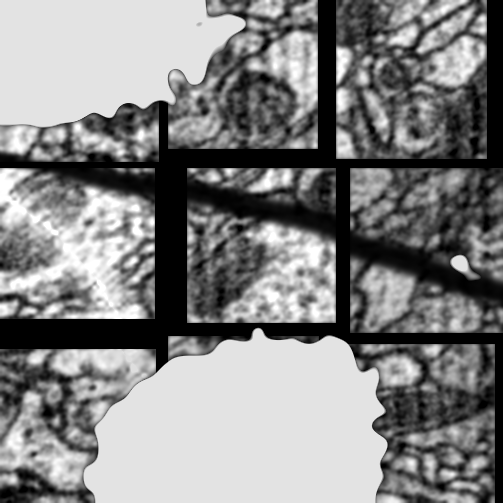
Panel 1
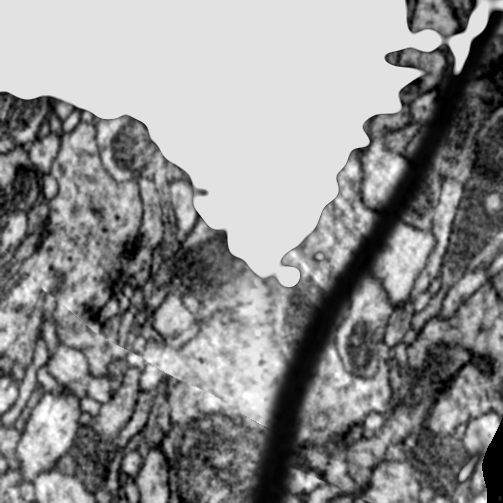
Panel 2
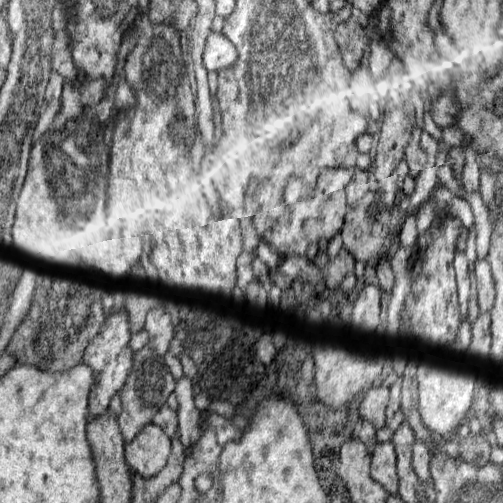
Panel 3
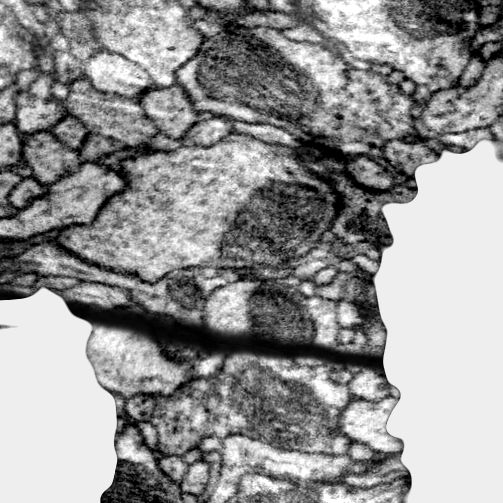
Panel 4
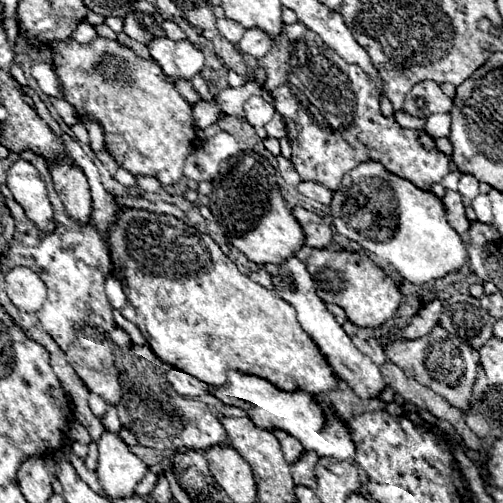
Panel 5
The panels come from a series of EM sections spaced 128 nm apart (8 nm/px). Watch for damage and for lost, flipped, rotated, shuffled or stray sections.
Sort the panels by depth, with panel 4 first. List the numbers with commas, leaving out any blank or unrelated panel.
4, 5, 1, 2, 3

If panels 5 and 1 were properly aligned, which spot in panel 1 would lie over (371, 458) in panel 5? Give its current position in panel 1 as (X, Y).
(502, 254)

